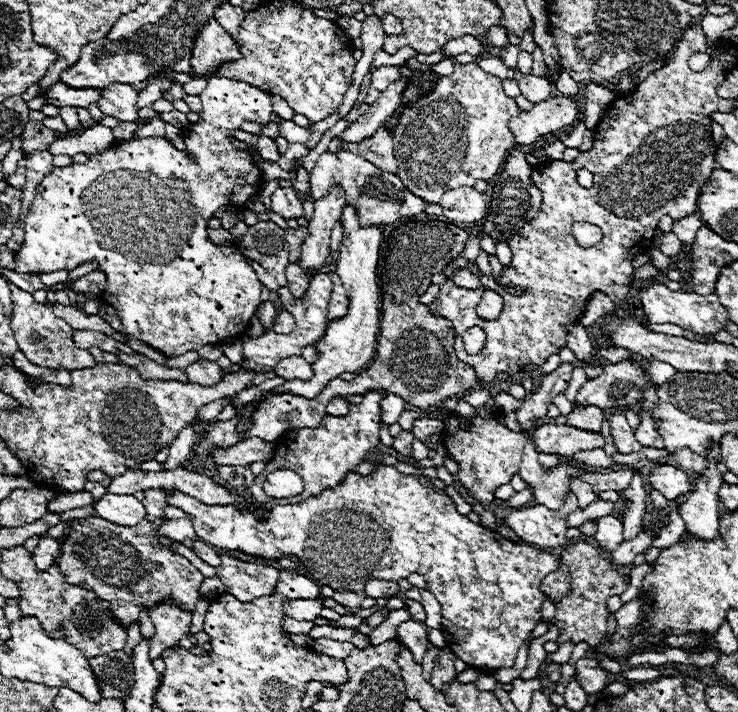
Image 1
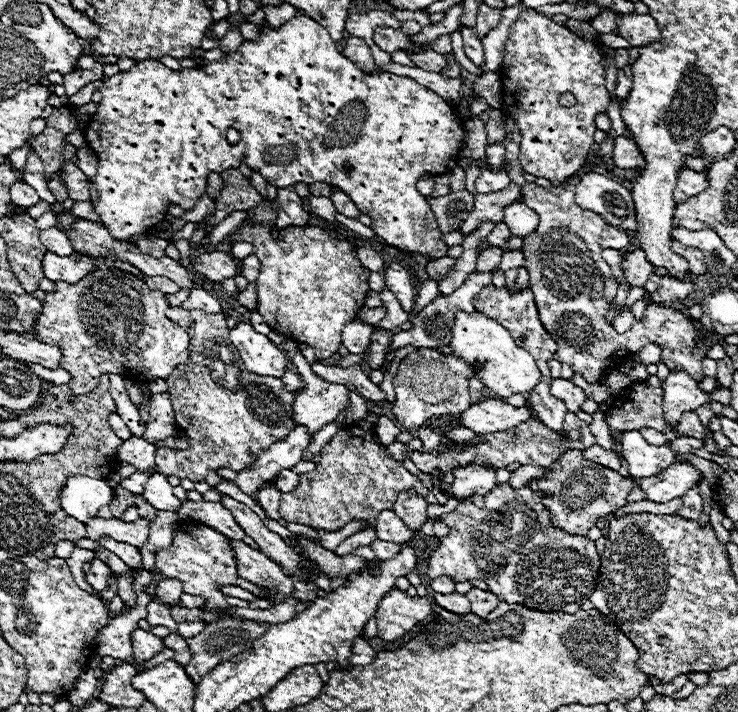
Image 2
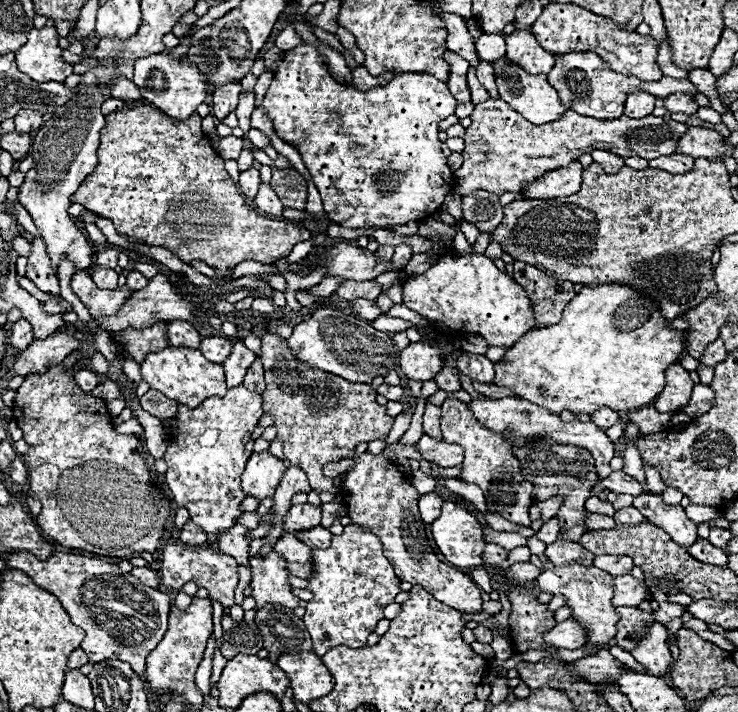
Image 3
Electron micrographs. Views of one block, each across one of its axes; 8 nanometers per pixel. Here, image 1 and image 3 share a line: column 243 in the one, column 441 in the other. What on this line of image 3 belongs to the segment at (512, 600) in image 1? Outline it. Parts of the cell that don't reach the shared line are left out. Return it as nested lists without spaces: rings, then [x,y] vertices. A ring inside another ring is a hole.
[[[446,500],[442,514],[430,524],[436,546],[448,562],[460,568],[482,566],[482,524],[456,502]]]

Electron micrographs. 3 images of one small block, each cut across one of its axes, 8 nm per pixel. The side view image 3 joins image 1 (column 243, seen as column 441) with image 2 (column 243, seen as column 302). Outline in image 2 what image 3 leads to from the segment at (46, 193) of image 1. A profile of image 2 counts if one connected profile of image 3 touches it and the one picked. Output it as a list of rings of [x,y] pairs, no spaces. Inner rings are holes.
[[[298,12],[294,18],[290,18],[286,24],[282,24],[280,28],[270,28],[268,22],[262,24],[262,32],[254,38],[244,42],[236,52],[226,54],[224,58],[216,60],[216,62],[207,62],[204,66],[196,66],[193,68],[182,68],[182,70],[170,70],[166,68],[162,62],[158,60],[140,60],[136,66],[132,66],[126,72],[120,72],[116,76],[110,76],[108,80],[104,80],[104,86],[100,88],[102,94],[102,102],[98,106],[98,112],[92,116],[92,120],[88,122],[88,126],[84,128],[84,140],[86,144],[94,150],[96,158],[98,158],[98,172],[94,178],[90,178],[90,184],[94,186],[94,190],[98,192],[98,200],[92,202],[96,214],[100,216],[104,228],[112,234],[112,238],[128,242],[130,246],[136,246],[136,240],[140,234],[152,232],[164,218],[166,218],[166,208],[170,204],[178,204],[184,210],[192,210],[194,204],[198,202],[198,198],[202,194],[206,194],[206,180],[210,172],[224,172],[228,168],[240,168],[242,162],[246,162],[254,172],[260,172],[264,176],[264,180],[276,188],[288,188],[294,186],[296,182],[304,182],[304,184],[314,184],[314,182],[326,182],[332,184],[334,188],[350,194],[350,198],[354,200],[354,204],[374,220],[372,230],[376,232],[378,238],[384,238],[386,244],[398,246],[404,252],[422,252],[434,258],[442,258],[446,256],[448,246],[442,244],[440,236],[442,232],[438,230],[438,224],[434,222],[434,214],[426,202],[426,198],[416,190],[416,182],[420,176],[424,174],[444,174],[448,172],[454,164],[456,164],[456,156],[458,156],[458,148],[464,140],[464,130],[460,128],[460,118],[458,112],[452,110],[450,104],[446,104],[436,92],[432,92],[430,88],[414,82],[412,78],[406,76],[396,76],[390,72],[374,72],[374,74],[366,74],[362,70],[358,70],[346,56],[342,56],[336,46],[334,40],[330,38],[328,30],[324,26],[320,26],[316,20],[312,20],[310,16]],[[228,128],[236,128],[242,136],[242,140],[238,144],[230,144],[224,142],[224,134]],[[346,162],[354,168],[350,174],[344,170]]]

